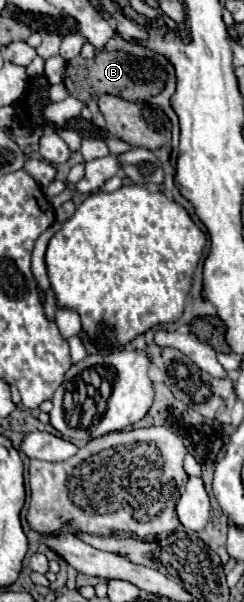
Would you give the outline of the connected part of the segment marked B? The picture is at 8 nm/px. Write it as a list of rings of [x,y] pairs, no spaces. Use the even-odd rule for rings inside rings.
[[[104,50],[104,52],[96,54],[92,60],[86,60],[82,56],[72,58],[72,62],[68,62],[68,68],[66,68],[64,86],[68,88],[70,96],[76,96],[84,102],[94,92],[96,92],[96,96],[114,94],[114,96],[120,96],[130,102],[148,102],[152,96],[156,96],[164,90],[166,80],[168,80],[168,74],[152,58],[136,58],[122,50],[112,50],[112,52]]]

